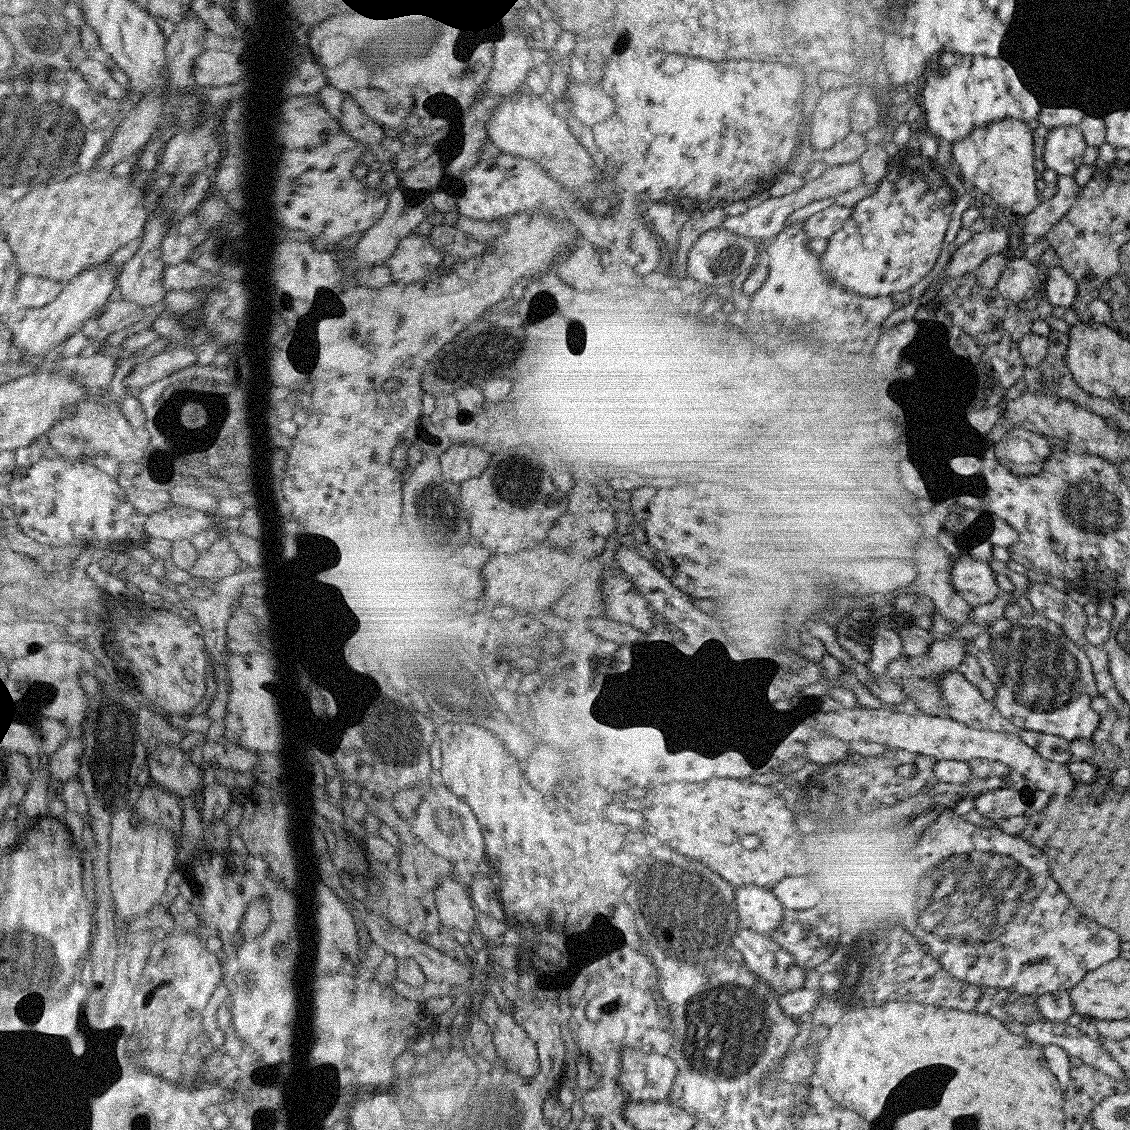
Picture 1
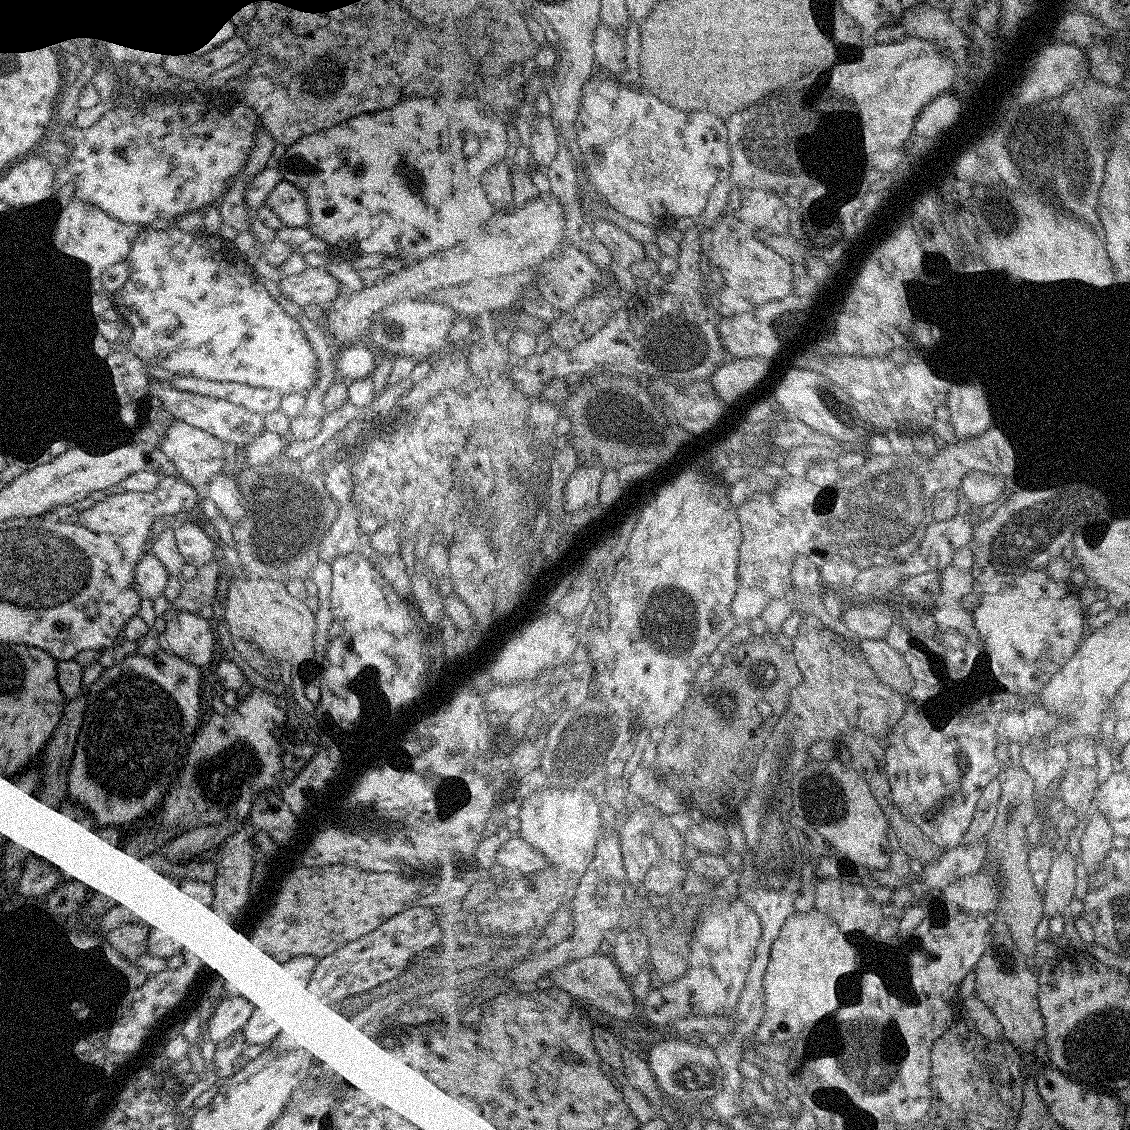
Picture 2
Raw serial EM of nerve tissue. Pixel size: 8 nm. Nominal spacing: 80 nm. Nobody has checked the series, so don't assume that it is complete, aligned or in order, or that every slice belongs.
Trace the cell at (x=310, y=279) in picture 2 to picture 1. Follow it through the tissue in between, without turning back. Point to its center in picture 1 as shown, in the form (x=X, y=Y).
(x=826, y=223)

